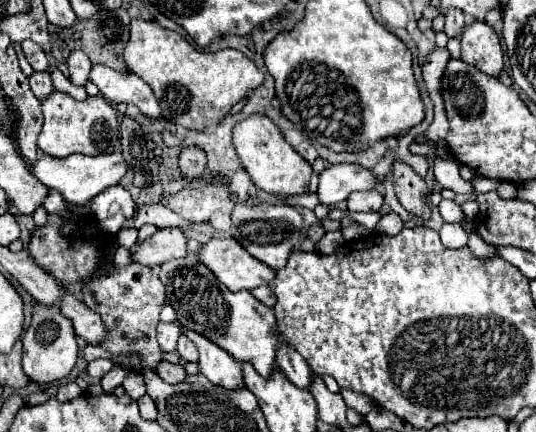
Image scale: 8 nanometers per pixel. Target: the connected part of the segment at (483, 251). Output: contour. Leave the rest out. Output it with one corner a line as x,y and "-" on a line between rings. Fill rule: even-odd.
472,233
472,235
470,235
468,247
472,249
472,253
474,253
478,259
492,259
492,257
498,257
498,249
492,247
492,245
486,245
478,233

